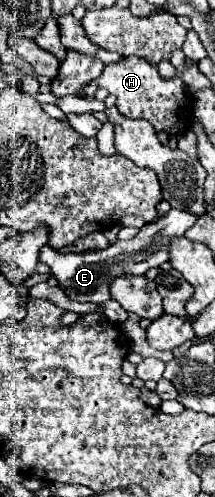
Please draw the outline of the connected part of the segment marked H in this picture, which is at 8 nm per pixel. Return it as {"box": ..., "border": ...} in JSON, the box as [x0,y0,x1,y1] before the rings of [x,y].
{"box":[83,56,191,134],"border":[[[137,56],[123,58],[121,62],[105,66],[99,80],[93,80],[83,92],[87,96],[93,96],[99,88],[105,88],[109,94],[117,98],[117,108],[127,118],[145,118],[153,124],[155,132],[167,132],[167,134],[181,134],[183,128],[189,124],[191,116],[191,96],[185,92],[181,78],[169,78],[163,80],[157,72],[157,66],[147,64],[147,60],[139,60]]]}

